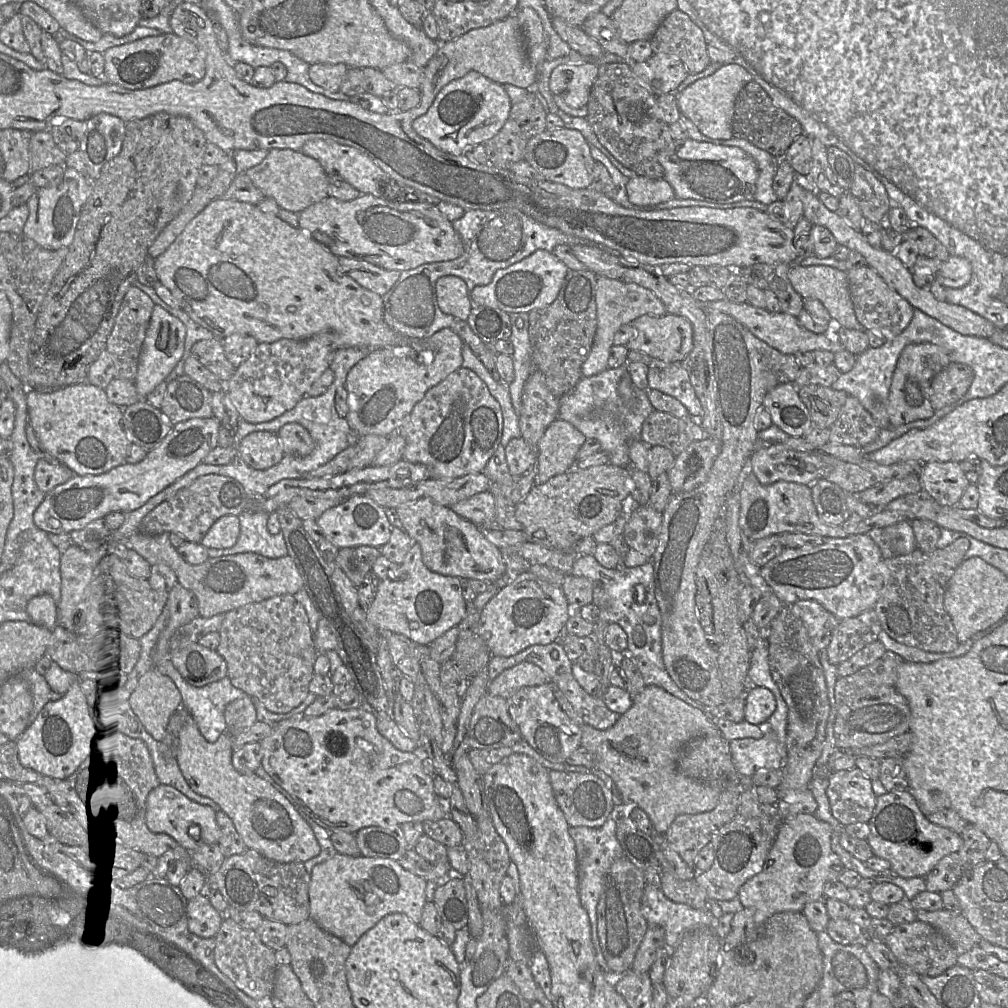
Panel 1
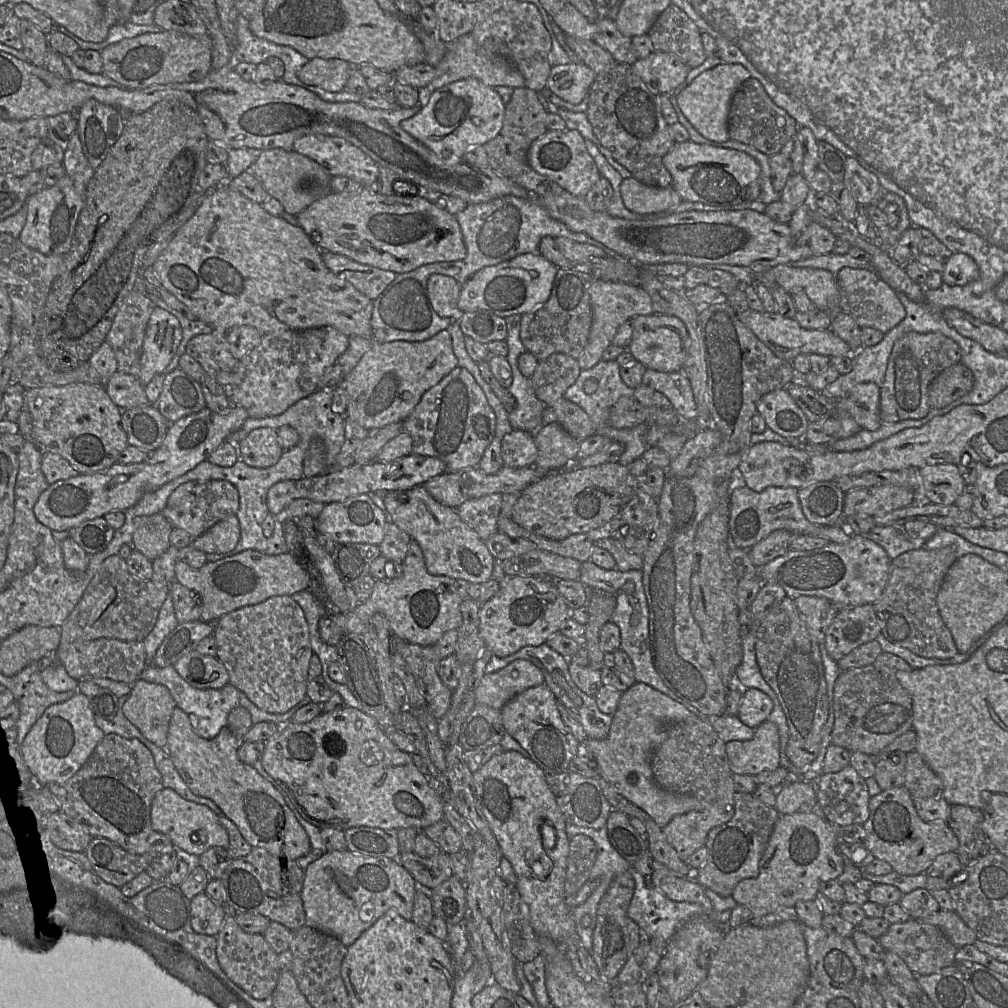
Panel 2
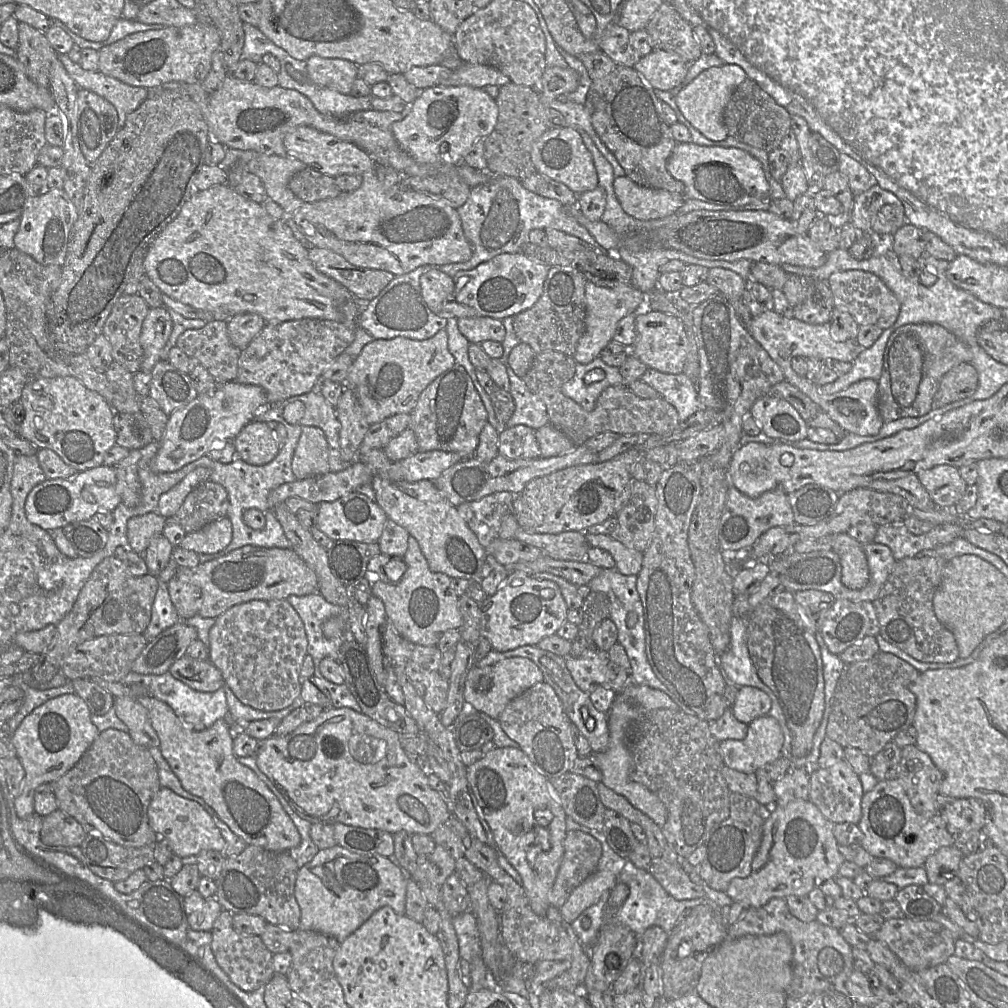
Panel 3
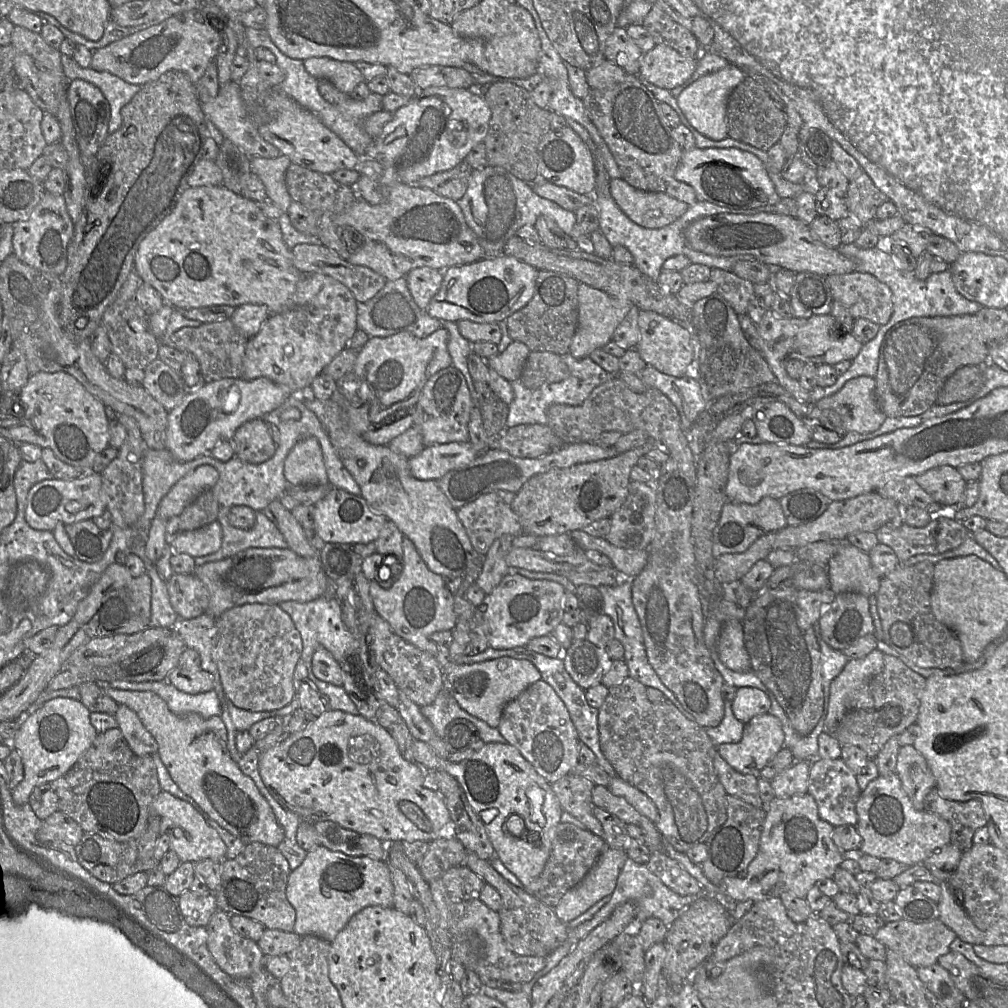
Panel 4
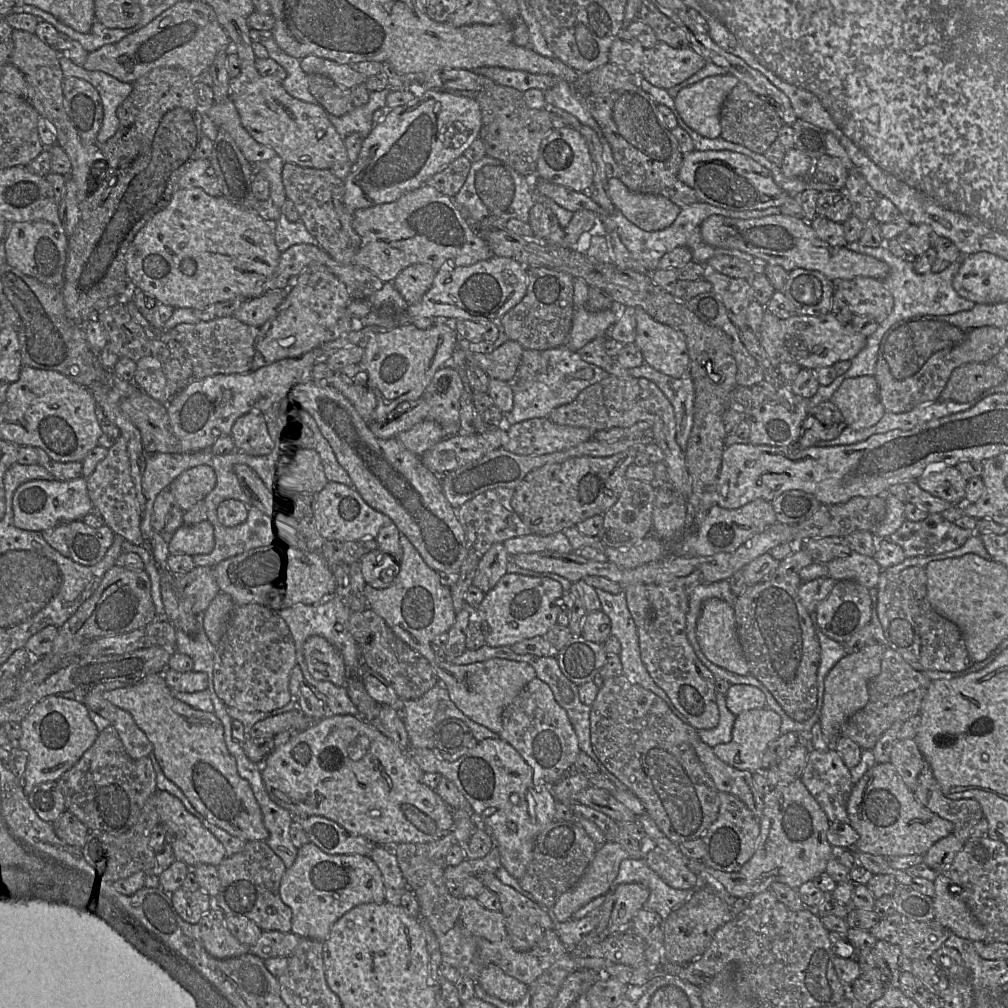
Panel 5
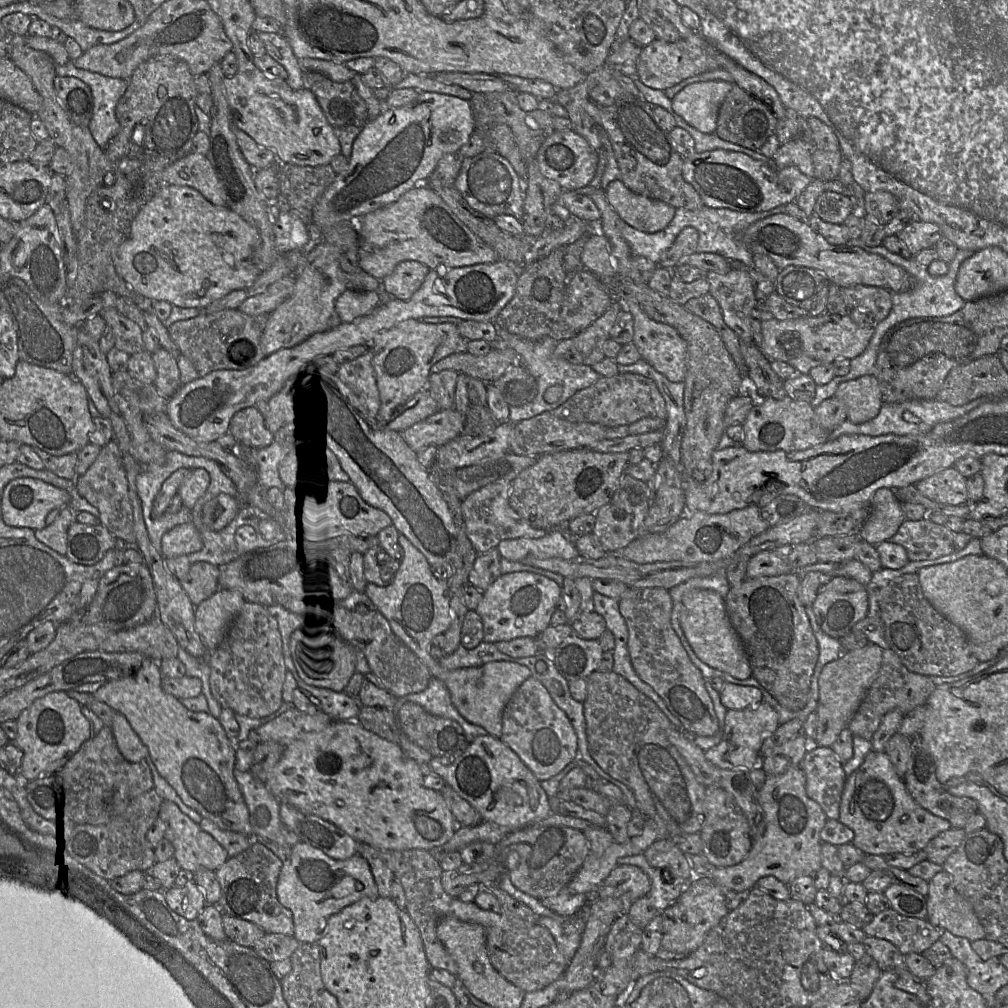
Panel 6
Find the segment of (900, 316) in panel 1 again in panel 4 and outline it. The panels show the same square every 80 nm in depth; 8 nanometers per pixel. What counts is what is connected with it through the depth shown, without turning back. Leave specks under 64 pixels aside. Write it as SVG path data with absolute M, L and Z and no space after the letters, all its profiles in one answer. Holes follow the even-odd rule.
M869 273L829 275L827 282L834 301L840 302L855 319L864 318L882 326L893 314L890 288Z

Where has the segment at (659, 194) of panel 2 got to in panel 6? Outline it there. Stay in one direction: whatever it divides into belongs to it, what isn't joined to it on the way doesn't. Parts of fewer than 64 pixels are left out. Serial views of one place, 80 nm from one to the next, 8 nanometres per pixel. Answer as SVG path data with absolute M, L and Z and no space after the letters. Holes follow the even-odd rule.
M621 180L612 181L605 194L621 220L641 232L665 229L676 212L676 208L665 202L634 193Z

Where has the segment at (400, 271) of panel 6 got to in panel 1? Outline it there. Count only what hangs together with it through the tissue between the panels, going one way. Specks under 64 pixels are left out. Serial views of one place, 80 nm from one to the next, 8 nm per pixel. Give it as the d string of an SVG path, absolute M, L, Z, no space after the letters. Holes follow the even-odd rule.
M454 275L440 277L435 284L440 310L459 320L467 320L473 303L464 280Z

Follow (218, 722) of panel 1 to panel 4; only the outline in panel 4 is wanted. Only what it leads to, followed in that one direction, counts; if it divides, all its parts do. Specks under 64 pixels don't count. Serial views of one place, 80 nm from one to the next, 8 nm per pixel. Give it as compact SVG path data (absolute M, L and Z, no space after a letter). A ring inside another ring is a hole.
M114 680L106 683L112 688L136 691L151 691L159 695L176 715L198 714L208 719L220 716L222 708L214 690L188 694L178 690L167 680L133 682Z

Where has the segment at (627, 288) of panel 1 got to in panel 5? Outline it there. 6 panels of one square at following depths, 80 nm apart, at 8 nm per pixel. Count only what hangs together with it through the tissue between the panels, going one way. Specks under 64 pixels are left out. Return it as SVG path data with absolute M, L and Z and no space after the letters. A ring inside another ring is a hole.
M574 278L573 290L572 327L565 346L577 352L595 338L609 335L618 319L619 307L590 312L584 308L588 296L588 284L581 278Z

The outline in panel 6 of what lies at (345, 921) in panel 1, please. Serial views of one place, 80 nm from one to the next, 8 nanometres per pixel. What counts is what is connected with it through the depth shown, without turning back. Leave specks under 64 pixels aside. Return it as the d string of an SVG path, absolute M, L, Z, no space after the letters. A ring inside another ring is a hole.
M302 841L291 847L290 857L283 863L277 883L277 898L284 907L291 910L294 923L293 936L300 943L317 943L325 934L326 921L329 916L362 898L377 898L378 896L370 866L363 857L355 854L348 859L336 860L322 850Z

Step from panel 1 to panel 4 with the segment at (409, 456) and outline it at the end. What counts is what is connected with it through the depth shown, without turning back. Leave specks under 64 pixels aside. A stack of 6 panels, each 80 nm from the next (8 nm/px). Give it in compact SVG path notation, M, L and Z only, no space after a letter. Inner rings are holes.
M451 365L435 373L424 385L420 397L415 404L413 426L416 426L420 430L425 447L450 442L468 442L468 422L473 407L474 403L464 375L457 368Z

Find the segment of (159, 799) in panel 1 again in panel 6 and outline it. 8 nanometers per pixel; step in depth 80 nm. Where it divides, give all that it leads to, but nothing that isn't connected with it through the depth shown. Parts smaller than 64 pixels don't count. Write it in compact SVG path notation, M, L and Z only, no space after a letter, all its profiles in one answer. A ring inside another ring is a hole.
M163 800L159 816L166 824L164 837L174 848L173 857L183 870L196 872L199 869L217 870L228 858L226 850L207 832L202 830L196 822L184 814L177 804L170 800Z

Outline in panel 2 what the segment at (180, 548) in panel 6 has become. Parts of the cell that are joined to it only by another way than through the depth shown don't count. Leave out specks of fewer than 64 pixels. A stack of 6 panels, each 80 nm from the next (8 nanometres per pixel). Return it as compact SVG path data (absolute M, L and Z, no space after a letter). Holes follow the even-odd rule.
M231 515L194 538L190 546L205 553L224 553L233 550L239 538L239 520L236 515Z

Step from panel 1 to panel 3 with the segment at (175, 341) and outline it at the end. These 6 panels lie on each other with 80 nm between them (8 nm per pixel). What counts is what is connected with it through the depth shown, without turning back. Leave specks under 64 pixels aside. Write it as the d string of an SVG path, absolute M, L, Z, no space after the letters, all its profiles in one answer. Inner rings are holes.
M164 306L149 310L140 337L143 348L141 371L150 374L156 363L162 360L162 352L172 330L173 321Z

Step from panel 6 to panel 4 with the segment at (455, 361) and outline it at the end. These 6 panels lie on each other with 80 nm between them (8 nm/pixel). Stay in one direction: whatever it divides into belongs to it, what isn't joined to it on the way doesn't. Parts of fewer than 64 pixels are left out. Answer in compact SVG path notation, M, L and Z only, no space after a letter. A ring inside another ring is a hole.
M512 341L501 353L486 360L488 367L495 370L509 382L520 379L524 364L530 353L529 348L519 341Z

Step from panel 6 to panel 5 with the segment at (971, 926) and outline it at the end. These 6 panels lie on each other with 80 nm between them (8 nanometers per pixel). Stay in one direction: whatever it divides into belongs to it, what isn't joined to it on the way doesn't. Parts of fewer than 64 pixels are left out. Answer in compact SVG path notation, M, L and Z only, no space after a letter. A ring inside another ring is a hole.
M945 872L937 875L933 881L935 894L932 898L934 907L934 919L942 926L948 928L953 934L958 937L968 939L970 941L989 941L986 929L983 925L972 915L968 906L955 893L949 890L949 878Z

